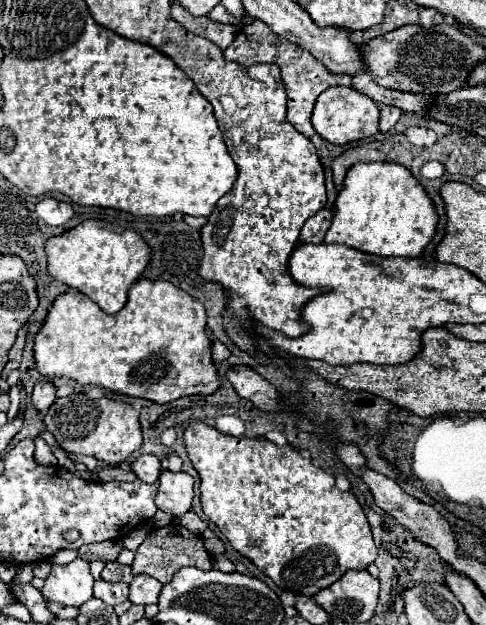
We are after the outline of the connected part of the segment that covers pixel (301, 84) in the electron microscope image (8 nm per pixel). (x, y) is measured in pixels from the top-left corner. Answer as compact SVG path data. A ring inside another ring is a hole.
M256 19L250 25L240 27L236 39L224 51L224 57L228 61L238 61L242 65L254 65L254 63L276 63L276 65L280 65L284 89L286 89L286 95L288 95L288 115L286 115L286 119L294 125L296 131L300 131L306 137L312 137L316 133L314 127L312 127L312 123L310 123L316 97L322 91L326 91L326 89L330 89L334 85L352 85L352 77L350 75L330 73L308 51L304 51L298 45L294 45L294 43L278 37L266 23L256 21Z

